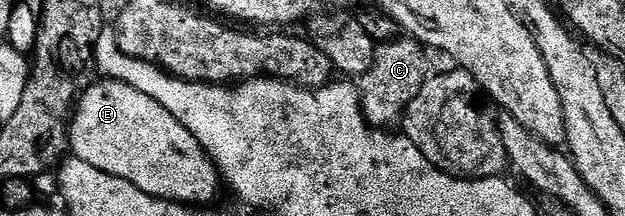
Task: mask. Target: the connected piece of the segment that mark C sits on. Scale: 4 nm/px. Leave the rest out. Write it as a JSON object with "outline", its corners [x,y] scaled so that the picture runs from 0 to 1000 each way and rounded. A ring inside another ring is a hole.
{"outline":[[[640,167],[630,194],[605,199],[600,292],[578,361],[578,468],[589,583],[632,593],[643,569],[651,491],[685,370],[683,245],[677,199],[656,167]]]}

